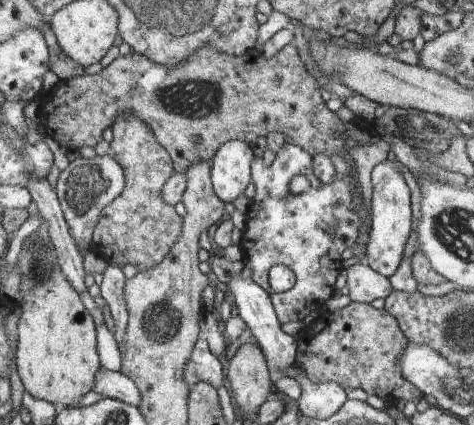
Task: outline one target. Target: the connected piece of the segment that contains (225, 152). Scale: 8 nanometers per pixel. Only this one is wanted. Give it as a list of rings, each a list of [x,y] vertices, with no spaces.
[[[238,138],[224,143],[210,159],[213,188],[224,203],[234,201],[248,187],[250,163],[252,149]]]

